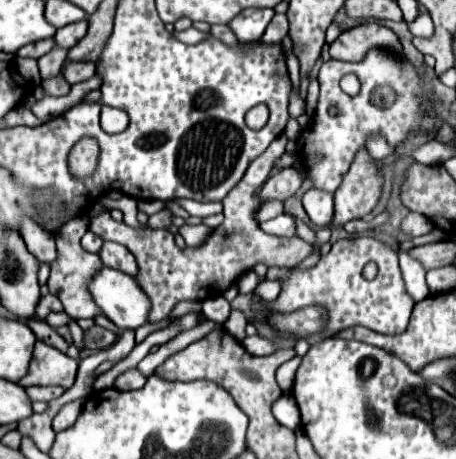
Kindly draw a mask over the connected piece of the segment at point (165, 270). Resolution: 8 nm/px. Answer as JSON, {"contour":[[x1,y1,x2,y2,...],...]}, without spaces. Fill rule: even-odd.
{"contour":[[286,135,276,137,276,141,272,141,272,145,256,161,252,161,242,181,222,201,226,207,224,223,218,229,214,229,208,241,200,247,178,249,174,243,174,235,168,229,162,229,162,231,144,229,144,227,132,229,120,221,114,221,108,211,102,211,90,217,88,229,92,233,96,233,102,241,122,243,138,259,138,283,152,301,152,309,150,309,152,323,166,319,178,301,184,301,184,299,202,301,202,299,216,297,216,293,224,293,228,285,232,285,244,271,252,269,260,261,264,261,266,265,294,267,300,261,304,261,310,253,314,253,314,247,304,243,298,237,264,235,264,231,254,221,254,213,260,207,258,191,270,177,274,163,280,159,280,155,284,155,286,143,288,143]]}

